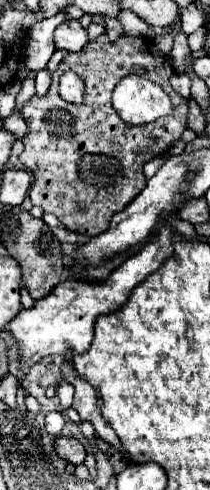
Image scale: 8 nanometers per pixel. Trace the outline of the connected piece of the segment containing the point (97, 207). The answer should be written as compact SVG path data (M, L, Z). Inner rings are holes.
M99 35L95 41L89 41L89 45L85 45L85 49L81 53L67 53L65 59L59 63L59 67L53 71L53 83L49 87L49 91L43 97L33 95L19 111L21 117L27 123L27 135L23 137L23 153L19 155L19 161L29 169L29 173L33 175L33 185L29 191L29 199L33 205L43 207L43 211L53 213L63 227L67 227L69 231L81 233L81 235L101 235L109 229L111 217L115 213L119 213L121 209L125 209L145 187L147 177L143 173L143 165L147 161L151 161L153 157L165 153L175 141L181 139L181 133L187 129L187 115L189 115L189 99L177 95L173 91L173 87L169 85L169 77L175 73L171 61L167 55L163 55L157 45L153 43L153 39L149 37L119 37L115 43L111 43L107 39L107 35ZM63 71L75 71L77 75L81 75L85 79L85 101L81 105L73 105L61 99L57 85L59 85L59 75ZM129 73L141 75L157 85L161 85L175 109L171 117L161 117L157 121L145 123L145 125L129 125L125 123L117 111L111 105L111 93L115 89L115 85L127 77Z

